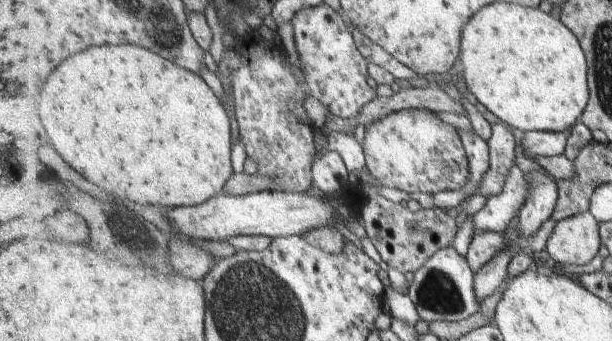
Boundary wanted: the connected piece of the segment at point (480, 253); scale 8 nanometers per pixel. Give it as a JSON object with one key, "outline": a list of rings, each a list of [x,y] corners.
{"outline":[[[479,231],[475,233],[468,245],[466,254],[472,271],[475,274],[478,273],[482,267],[493,260],[493,257],[497,256],[497,253],[504,251],[507,247],[508,240],[504,233],[495,231]]]}

